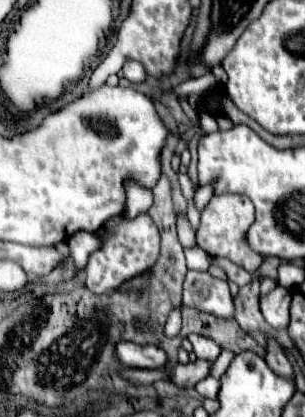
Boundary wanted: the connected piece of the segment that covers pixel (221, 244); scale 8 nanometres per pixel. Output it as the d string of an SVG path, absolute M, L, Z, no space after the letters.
M233 193L213 195L211 201L207 203L205 211L201 213L201 225L199 225L199 231L197 231L197 245L203 251L207 251L211 257L225 257L225 259L237 263L239 267L243 267L245 271L251 273L261 265L261 255L251 251L243 241L245 231L249 229L253 219L255 219L253 203L251 203L249 197L233 195Z

